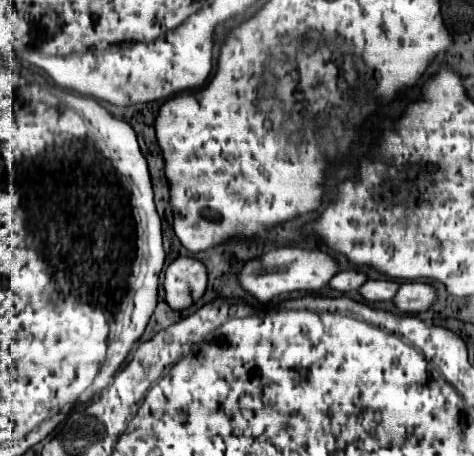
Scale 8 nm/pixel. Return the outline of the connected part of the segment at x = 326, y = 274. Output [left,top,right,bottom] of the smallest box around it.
[238,248,338,302]

